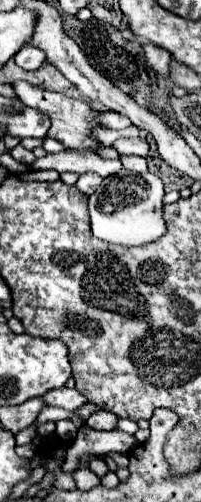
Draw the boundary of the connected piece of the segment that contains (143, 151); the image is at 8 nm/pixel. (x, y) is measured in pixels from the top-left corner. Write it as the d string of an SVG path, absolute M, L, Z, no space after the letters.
M118 138L112 146L120 156L148 156L148 142L142 138Z

